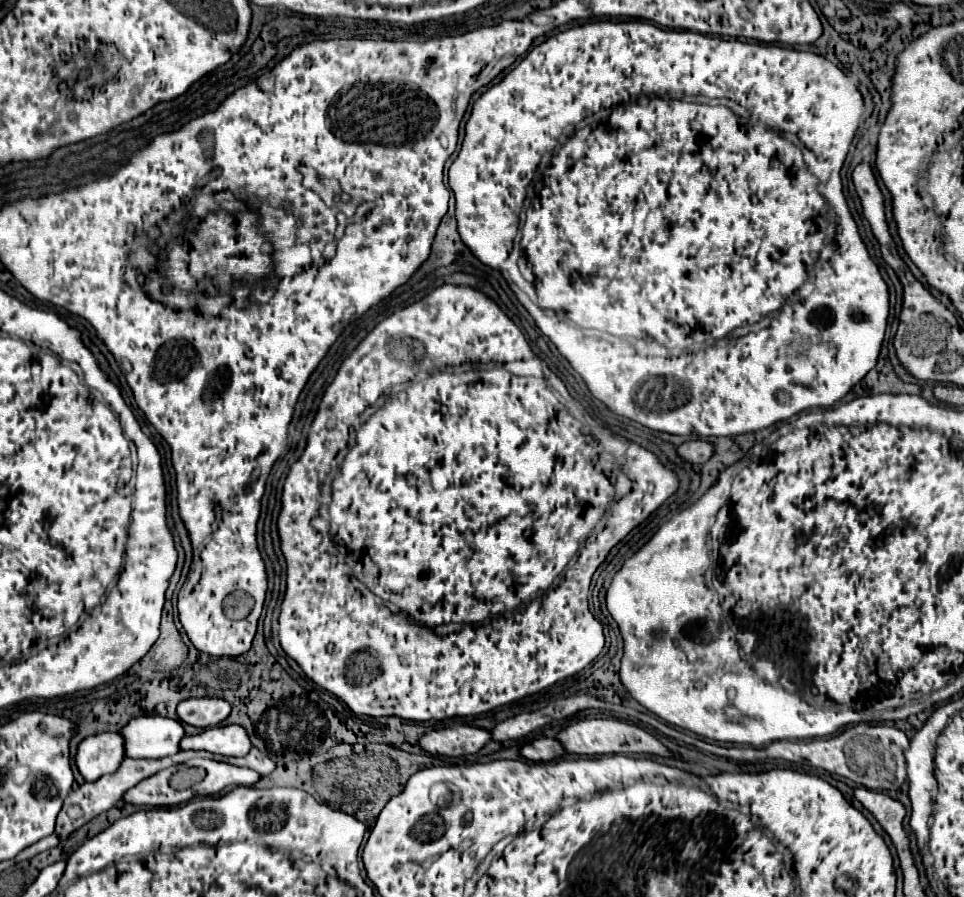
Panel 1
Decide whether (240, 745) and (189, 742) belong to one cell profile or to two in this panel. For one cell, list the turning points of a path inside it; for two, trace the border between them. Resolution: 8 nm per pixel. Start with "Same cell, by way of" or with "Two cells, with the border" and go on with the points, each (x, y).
Same cell, by way of (215, 741)

